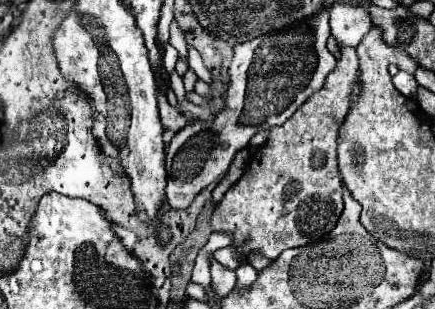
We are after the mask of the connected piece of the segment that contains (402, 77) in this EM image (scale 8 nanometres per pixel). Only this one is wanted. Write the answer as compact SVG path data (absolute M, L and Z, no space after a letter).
M399 70L397 76L393 76L393 84L403 96L407 96L407 98L415 98L417 96L417 82L415 82L413 74L407 74L407 72Z

